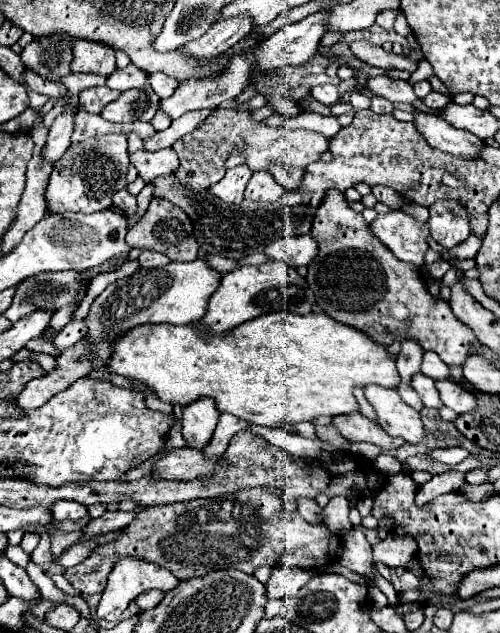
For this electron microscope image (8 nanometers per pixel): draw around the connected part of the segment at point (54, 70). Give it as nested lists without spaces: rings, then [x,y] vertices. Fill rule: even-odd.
[[[56,33],[56,35],[38,35],[34,37],[20,53],[22,63],[38,73],[40,77],[62,85],[62,77],[72,75],[70,63],[74,59],[72,47],[74,41],[66,33]]]

